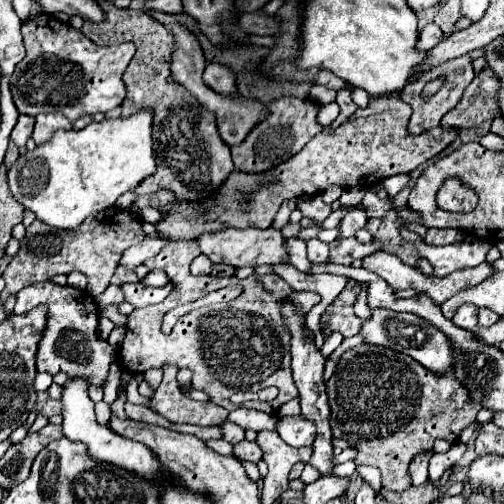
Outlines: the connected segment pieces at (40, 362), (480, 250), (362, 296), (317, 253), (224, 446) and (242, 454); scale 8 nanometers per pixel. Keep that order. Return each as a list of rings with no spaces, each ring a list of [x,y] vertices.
[[[45,281],[45,283],[23,287],[17,293],[15,313],[31,311],[37,305],[47,305],[49,309],[47,329],[43,331],[43,337],[39,341],[39,349],[35,355],[37,371],[47,371],[51,375],[55,375],[57,371],[65,371],[69,377],[89,375],[89,383],[101,385],[107,377],[107,369],[109,369],[109,363],[113,361],[115,349],[107,341],[101,341],[97,335],[99,307],[95,299],[85,289],[75,289],[69,285],[61,287],[53,281]]]
[[[403,229],[401,237],[405,241],[409,241],[411,245],[417,247],[419,255],[425,257],[431,265],[433,265],[433,275],[449,275],[455,269],[463,269],[463,267],[473,267],[485,261],[485,255],[491,247],[491,243],[485,243],[481,239],[477,241],[461,241],[461,243],[451,243],[451,245],[443,245],[443,247],[435,247],[423,241],[423,237],[415,231]]]
[[[349,279],[347,289],[353,289],[353,287],[359,287],[359,305],[355,305],[355,315],[361,317],[361,319],[367,319],[371,309],[367,305],[367,283],[365,281],[355,281],[355,279]]]
[[[319,239],[307,241],[307,257],[309,257],[309,261],[315,261],[315,263],[327,261],[327,257],[329,257],[329,245],[323,243],[323,241],[319,241]]]
[[[224,439],[220,440],[209,440],[206,442],[206,445],[213,449],[215,452],[221,454],[221,455],[232,455],[233,451],[233,444],[225,441]]]
[[[245,439],[245,441],[241,441],[241,443],[235,445],[233,455],[239,457],[239,459],[247,459],[247,461],[257,463],[257,461],[263,457],[263,451],[261,451],[261,447],[257,445],[257,441],[247,441],[247,439]]]

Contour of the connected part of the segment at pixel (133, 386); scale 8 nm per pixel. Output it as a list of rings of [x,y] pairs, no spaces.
[[[134,375],[133,378],[130,380],[127,386],[127,400],[131,403],[135,403],[137,405],[143,405],[145,407],[150,407],[150,399],[141,396],[137,392],[137,387],[139,386],[140,382],[144,380],[143,375]]]

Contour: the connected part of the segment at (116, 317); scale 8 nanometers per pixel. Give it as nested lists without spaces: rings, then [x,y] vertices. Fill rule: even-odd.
[[[116,304],[105,306],[100,311],[101,316],[110,319],[116,326],[125,326],[127,323],[127,316],[123,315]]]

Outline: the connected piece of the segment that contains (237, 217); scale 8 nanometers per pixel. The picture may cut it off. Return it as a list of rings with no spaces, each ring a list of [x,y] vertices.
[[[397,97],[375,99],[369,103],[369,107],[357,109],[337,129],[327,127],[317,133],[297,155],[293,155],[293,159],[281,163],[281,167],[275,167],[273,171],[265,171],[261,175],[245,175],[233,171],[213,197],[201,203],[177,203],[169,207],[161,223],[157,225],[157,231],[167,235],[169,239],[195,239],[205,231],[223,229],[223,223],[237,229],[245,229],[251,225],[267,229],[285,199],[317,195],[331,185],[365,187],[391,175],[411,173],[427,159],[441,153],[459,135],[459,129],[453,131],[441,125],[421,135],[409,135],[407,121],[411,117],[411,111],[411,105]]]

